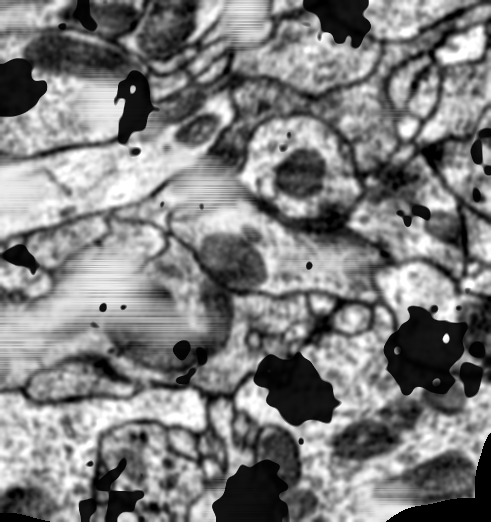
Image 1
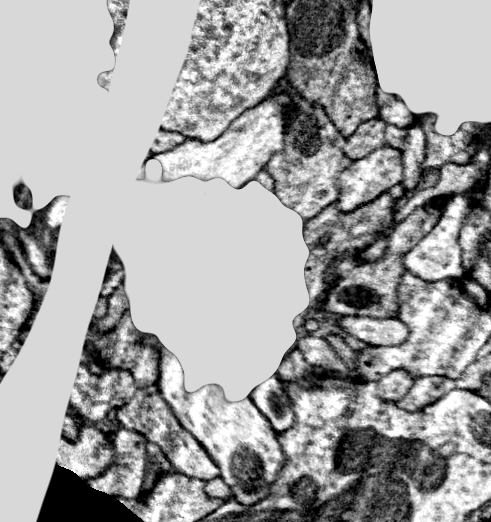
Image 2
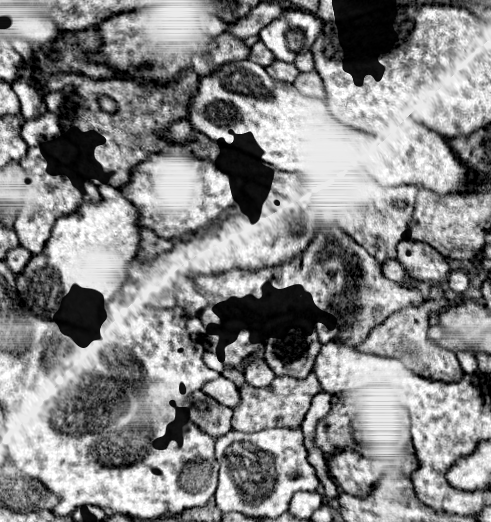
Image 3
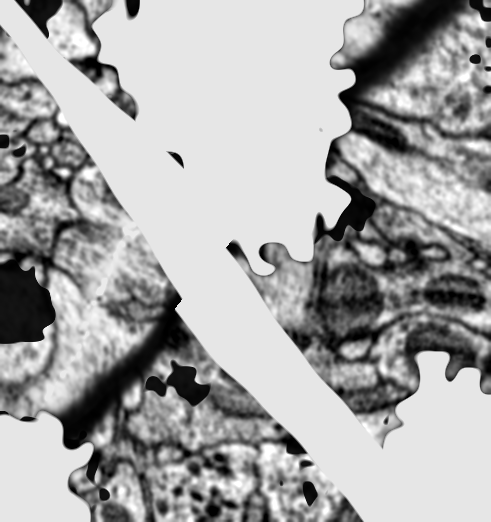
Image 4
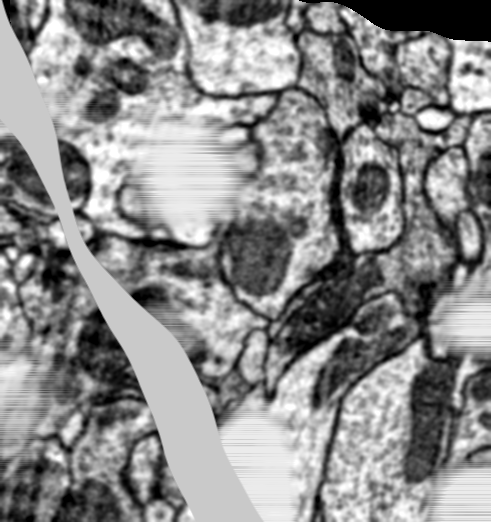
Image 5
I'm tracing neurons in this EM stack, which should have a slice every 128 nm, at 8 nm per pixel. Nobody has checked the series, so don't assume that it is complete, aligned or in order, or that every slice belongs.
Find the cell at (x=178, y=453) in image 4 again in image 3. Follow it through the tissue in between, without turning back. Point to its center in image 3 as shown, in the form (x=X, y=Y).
(x=292, y=350)

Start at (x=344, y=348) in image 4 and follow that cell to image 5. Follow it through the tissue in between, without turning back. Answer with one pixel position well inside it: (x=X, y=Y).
(x=73, y=427)

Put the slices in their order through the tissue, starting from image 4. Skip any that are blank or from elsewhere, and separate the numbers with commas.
4, 5, 1, 3, 2

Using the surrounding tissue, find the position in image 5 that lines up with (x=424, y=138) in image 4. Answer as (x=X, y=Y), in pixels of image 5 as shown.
(x=312, y=474)

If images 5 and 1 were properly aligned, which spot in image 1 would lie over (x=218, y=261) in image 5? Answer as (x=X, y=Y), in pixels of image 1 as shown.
(x=229, y=296)

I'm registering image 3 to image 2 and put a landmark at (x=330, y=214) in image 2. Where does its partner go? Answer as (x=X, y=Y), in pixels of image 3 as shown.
(x=351, y=260)

